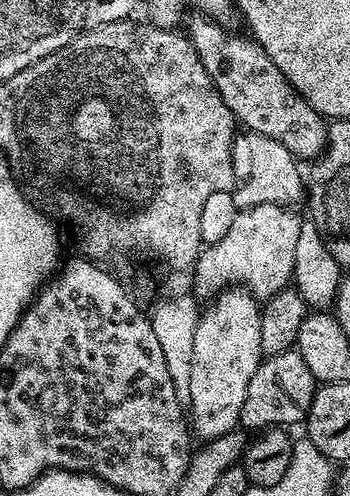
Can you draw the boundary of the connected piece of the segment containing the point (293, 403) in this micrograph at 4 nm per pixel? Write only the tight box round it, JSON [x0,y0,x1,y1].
[239,349,316,433]

